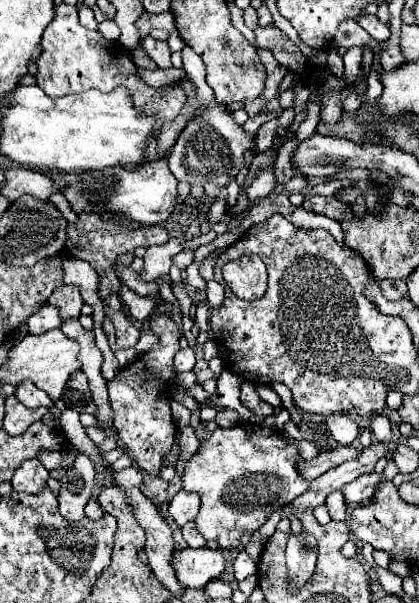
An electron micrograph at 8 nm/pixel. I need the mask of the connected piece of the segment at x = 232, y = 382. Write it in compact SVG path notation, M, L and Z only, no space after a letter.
M224 368L222 374L218 376L218 390L214 394L212 404L220 404L220 406L236 410L244 422L260 422L260 418L254 412L250 412L246 406L242 406L240 382L242 382L242 378L236 372Z

